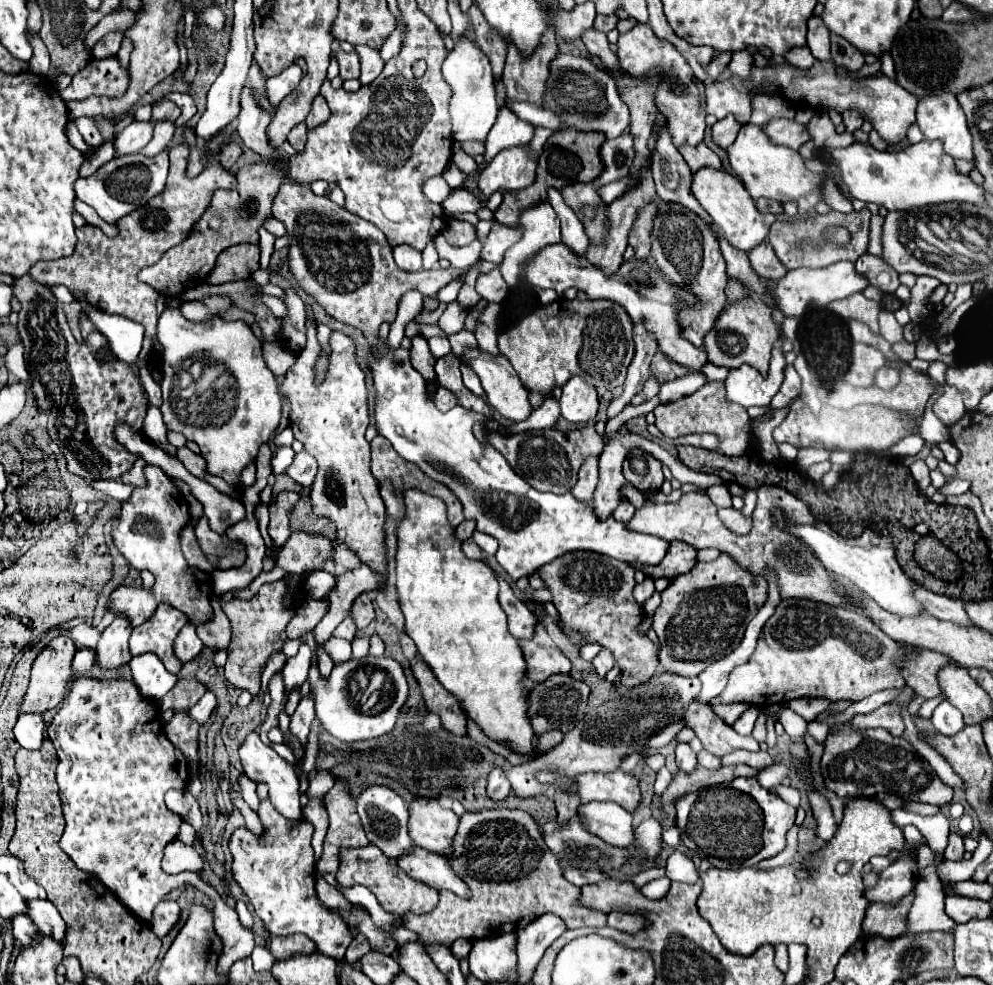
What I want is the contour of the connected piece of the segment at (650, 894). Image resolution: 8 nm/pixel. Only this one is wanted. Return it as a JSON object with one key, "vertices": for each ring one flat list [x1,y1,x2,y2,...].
{"vertices":[[658,878,658,880,652,880,652,882,644,884,640,890,642,890,642,894,644,894,646,898,658,900,658,898,664,898,664,896,668,894,670,884,672,884,672,882,670,882,668,878]]}

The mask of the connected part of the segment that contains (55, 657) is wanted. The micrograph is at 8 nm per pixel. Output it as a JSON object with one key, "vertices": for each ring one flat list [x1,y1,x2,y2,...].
{"vertices":[[64,634,56,636,50,642,50,646,44,652,40,652,40,656,34,660,34,666,32,666,30,686,28,686,26,698,22,702,22,714,24,712,40,712,42,714,50,708,56,708,64,700,64,696,68,692,68,684,72,680,72,658,76,652,78,652,76,644]]}

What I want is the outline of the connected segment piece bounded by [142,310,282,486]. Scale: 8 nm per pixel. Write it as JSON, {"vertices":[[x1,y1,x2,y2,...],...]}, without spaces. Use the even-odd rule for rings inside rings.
{"vertices":[[178,310,162,312,158,320,158,342,164,348,160,382,162,393,152,378,142,382,150,396,150,404,156,408,160,406,170,430,182,432,188,440,200,446,210,474,222,476,230,486,238,486,238,474,256,458,258,448,270,440,280,422,282,398,278,394,278,382,274,382,274,374,264,362,262,342,242,320,228,322,212,318,206,322,192,322],[190,358,220,362,226,372,222,372,222,376,218,376,214,386,206,392,198,392,198,396,192,398,178,398,178,366,186,366,186,360]]}

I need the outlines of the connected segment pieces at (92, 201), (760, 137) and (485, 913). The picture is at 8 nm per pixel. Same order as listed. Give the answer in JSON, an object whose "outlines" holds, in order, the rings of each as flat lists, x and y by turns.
{"outlines":[[[160,152,158,156,152,156,152,158,142,154,128,154,106,162,92,176,78,178,74,184,74,192,76,192,76,198,90,204,102,220,114,224,122,216,144,206,152,196,160,194,166,184,166,174,168,174,166,152]],[[754,124,742,126,736,142,728,148,728,158,734,172,744,182,746,190,754,200,766,196,766,198,780,200,784,204,788,200,798,200,800,196,806,196,808,192,820,188,820,184,826,182,824,176,812,174,804,168,804,162,798,156,798,152,790,152,790,148,772,144,772,140,764,134,764,130]],[[486,808,480,812,466,812,460,818,450,864,454,872,470,884,472,898,462,900,452,892,440,892,440,902,430,914,406,914,404,926,418,932,424,944,448,946,456,938,478,940,482,936,514,932,546,912,560,916,568,928,606,926,604,912,588,910,578,904,580,888,562,876,560,862,546,846,538,822,524,810]]]}

